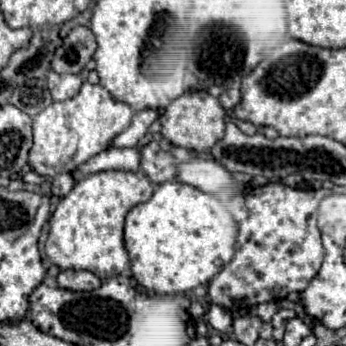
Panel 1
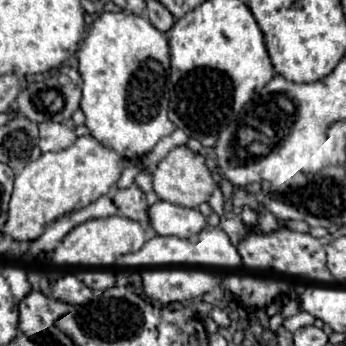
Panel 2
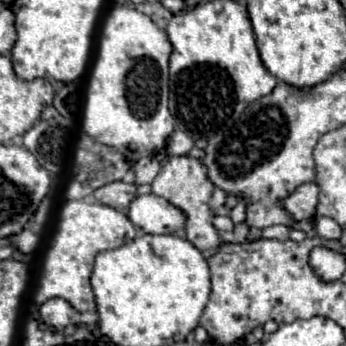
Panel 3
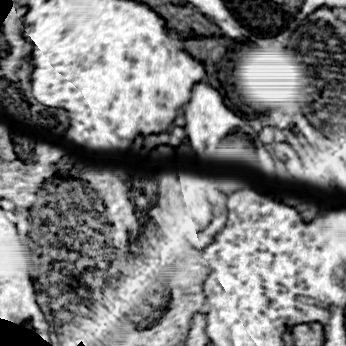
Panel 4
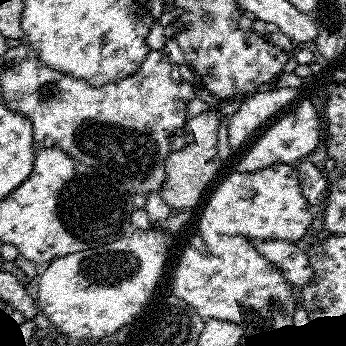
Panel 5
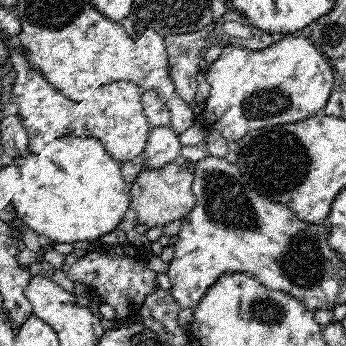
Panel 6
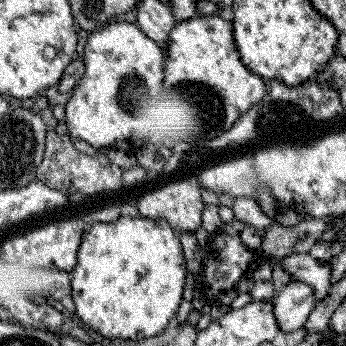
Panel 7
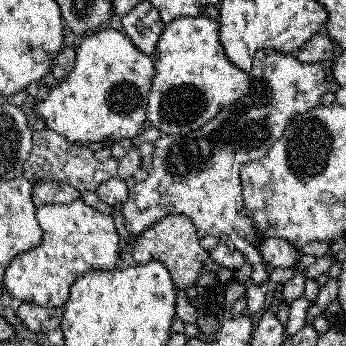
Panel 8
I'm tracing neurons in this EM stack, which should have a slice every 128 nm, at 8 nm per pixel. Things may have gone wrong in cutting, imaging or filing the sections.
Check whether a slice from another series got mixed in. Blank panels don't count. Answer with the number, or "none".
4

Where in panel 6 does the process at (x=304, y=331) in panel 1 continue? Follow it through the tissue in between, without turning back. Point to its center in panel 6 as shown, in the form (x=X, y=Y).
(x=36, y=342)

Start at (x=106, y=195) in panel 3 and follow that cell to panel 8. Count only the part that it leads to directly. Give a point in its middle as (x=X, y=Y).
(x=43, y=193)

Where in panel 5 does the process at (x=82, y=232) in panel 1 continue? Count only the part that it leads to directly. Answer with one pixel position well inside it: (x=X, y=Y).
(x=270, y=206)

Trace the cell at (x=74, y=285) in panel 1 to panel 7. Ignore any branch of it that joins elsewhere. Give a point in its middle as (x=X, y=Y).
(x=52, y=284)

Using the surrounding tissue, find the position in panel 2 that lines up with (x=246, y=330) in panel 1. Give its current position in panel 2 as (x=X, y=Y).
(x=265, y=331)

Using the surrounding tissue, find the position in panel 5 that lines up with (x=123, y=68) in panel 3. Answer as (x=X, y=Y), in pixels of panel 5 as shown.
(x=98, y=286)

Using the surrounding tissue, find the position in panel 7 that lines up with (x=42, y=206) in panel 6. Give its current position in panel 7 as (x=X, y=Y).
(x=144, y=306)

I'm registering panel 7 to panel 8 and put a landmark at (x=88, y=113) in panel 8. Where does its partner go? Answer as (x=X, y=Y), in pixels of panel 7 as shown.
(x=99, y=115)

